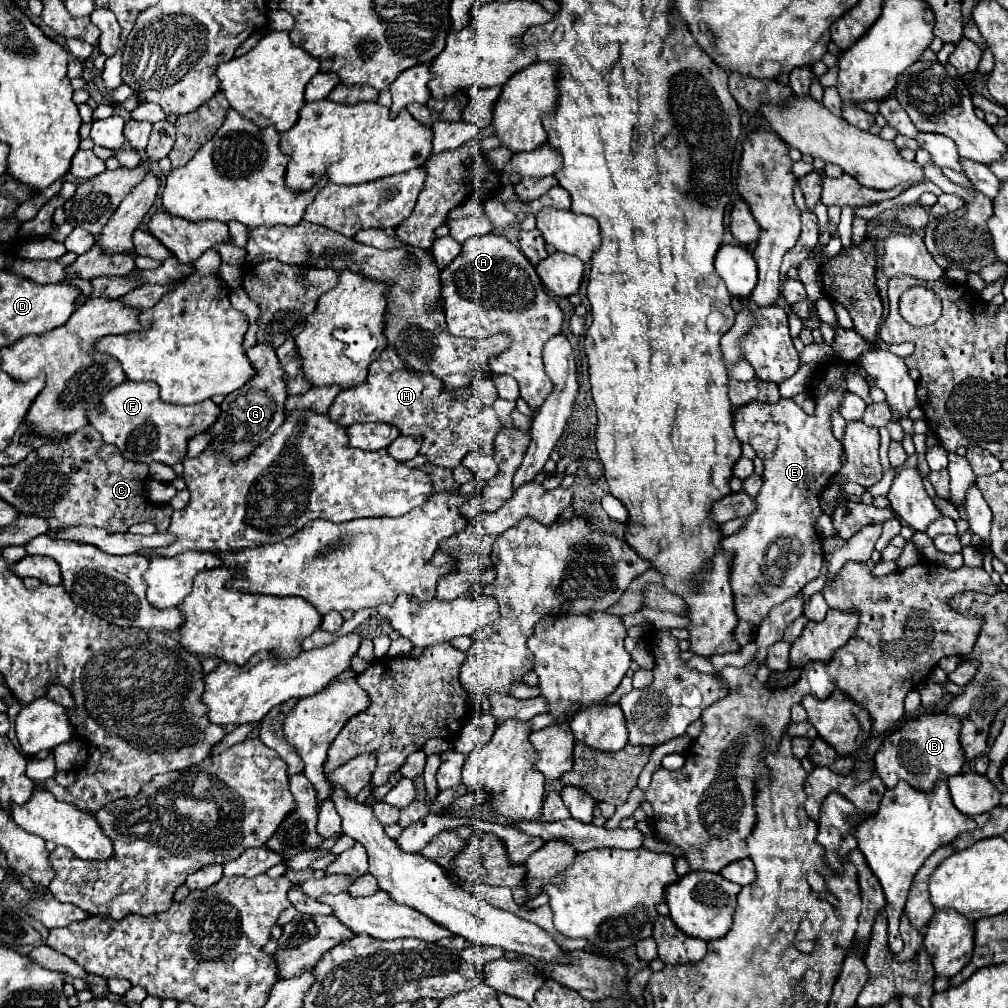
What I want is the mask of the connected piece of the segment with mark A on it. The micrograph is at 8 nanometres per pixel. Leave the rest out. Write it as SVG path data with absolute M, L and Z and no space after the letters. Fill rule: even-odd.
M485 234L463 244L461 254L441 272L441 296L445 298L447 330L455 336L487 338L503 332L511 338L511 346L491 358L493 374L509 374L519 382L521 398L529 408L539 408L551 394L553 384L543 368L541 352L545 342L561 332L563 312L547 296L535 266L501 234Z

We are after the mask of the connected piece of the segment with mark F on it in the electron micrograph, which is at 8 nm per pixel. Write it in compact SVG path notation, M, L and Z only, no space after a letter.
M123 382L109 390L99 408L89 412L89 422L101 434L103 442L115 444L119 452L133 462L163 462L173 466L187 454L187 444L193 436L205 432L219 416L219 406L211 400L191 406L167 404L159 398L159 386L155 382Z

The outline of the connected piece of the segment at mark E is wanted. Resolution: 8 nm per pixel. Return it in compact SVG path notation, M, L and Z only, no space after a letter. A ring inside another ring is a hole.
M827 360L823 364L819 364L819 368L813 374L813 382L809 388L813 402L815 402L815 414L807 416L793 400L781 398L777 404L757 404L757 402L749 402L743 404L741 408L735 410L733 416L733 426L735 426L735 434L741 442L751 444L751 448L755 450L757 458L761 458L764 464L763 484L759 496L755 498L757 502L757 510L755 514L751 514L747 518L747 524L737 532L727 536L721 544L725 550L733 550L733 566L731 566L731 586L733 586L733 594L735 594L735 608L737 608L737 616L745 622L753 622L759 624L773 606L785 602L787 598L795 596L807 582L811 582L813 578L819 576L823 558L821 558L821 550L823 546L819 544L821 538L815 530L815 520L823 514L819 508L819 496L821 492L827 488L827 484L831 482L831 476L835 476L841 468L841 442L837 442L837 438L831 432L831 414L839 410L839 406L843 404L847 390L847 372L853 374L861 374L869 386L875 386L871 382L871 378L867 378L867 374L863 374L863 368L859 366L859 362L843 362L843 360Z

